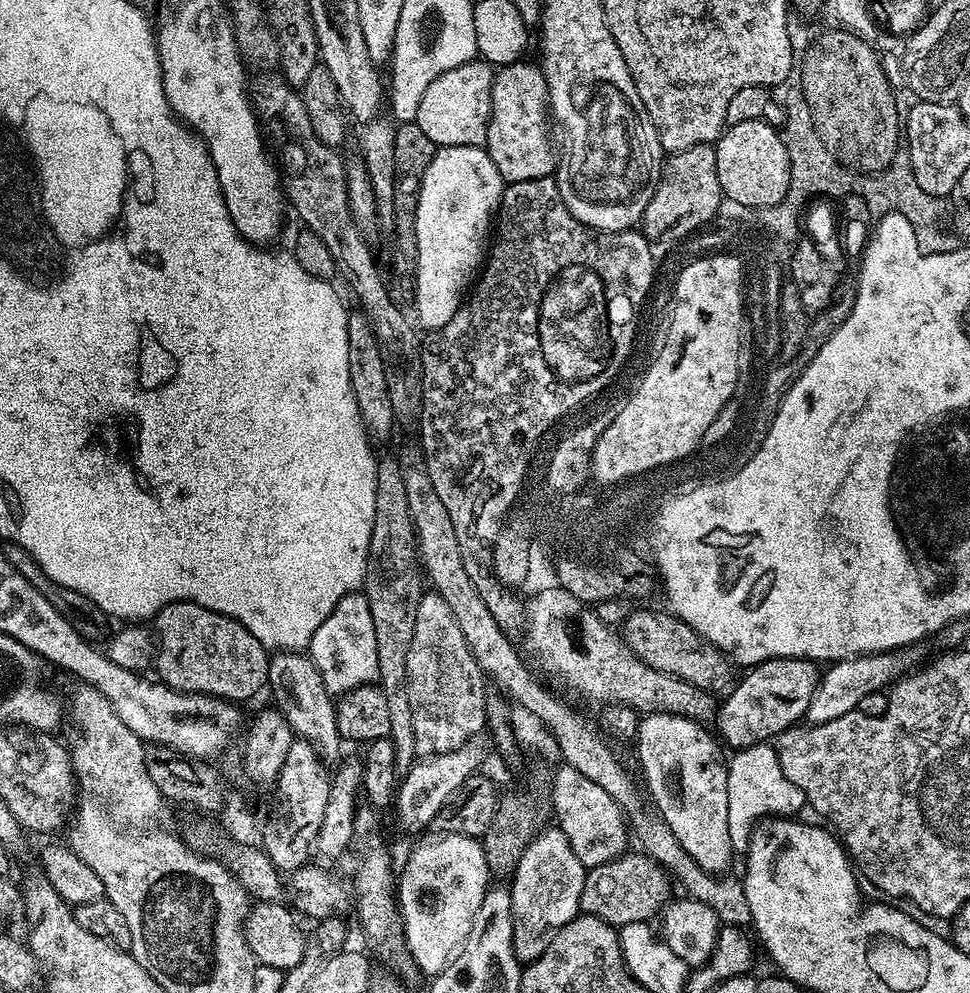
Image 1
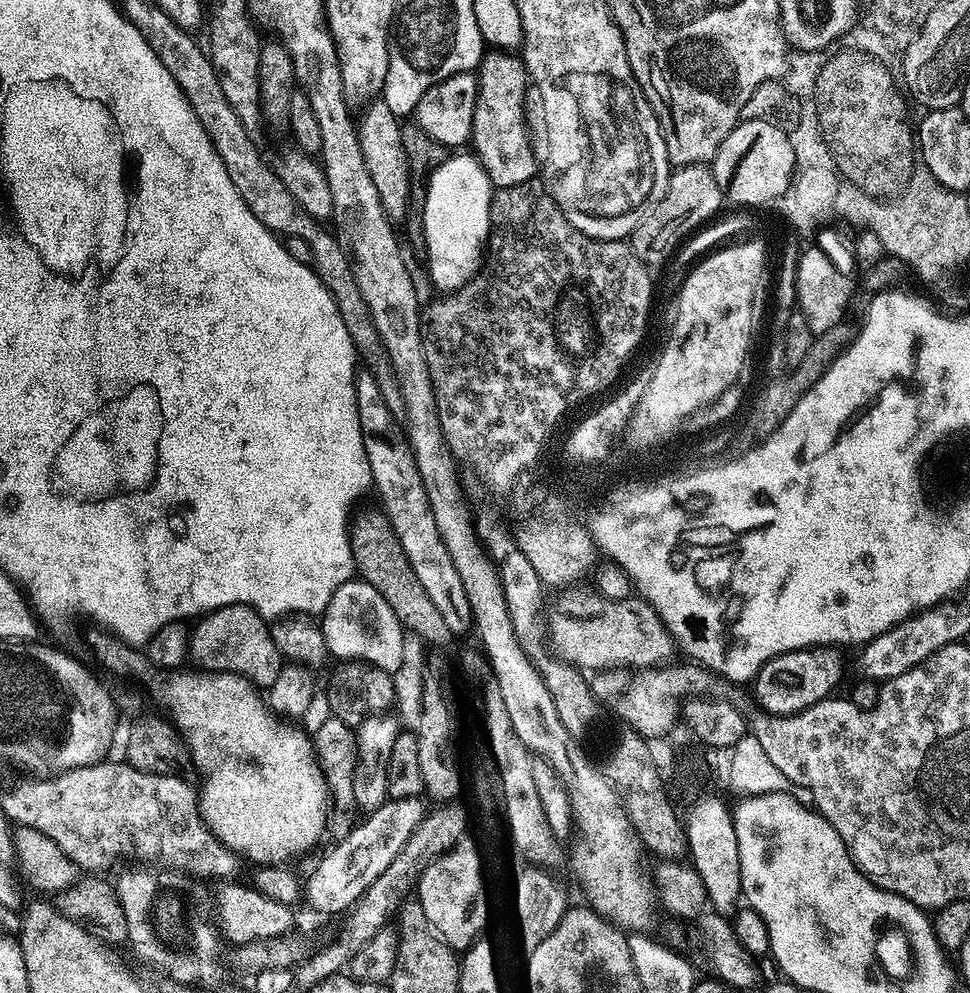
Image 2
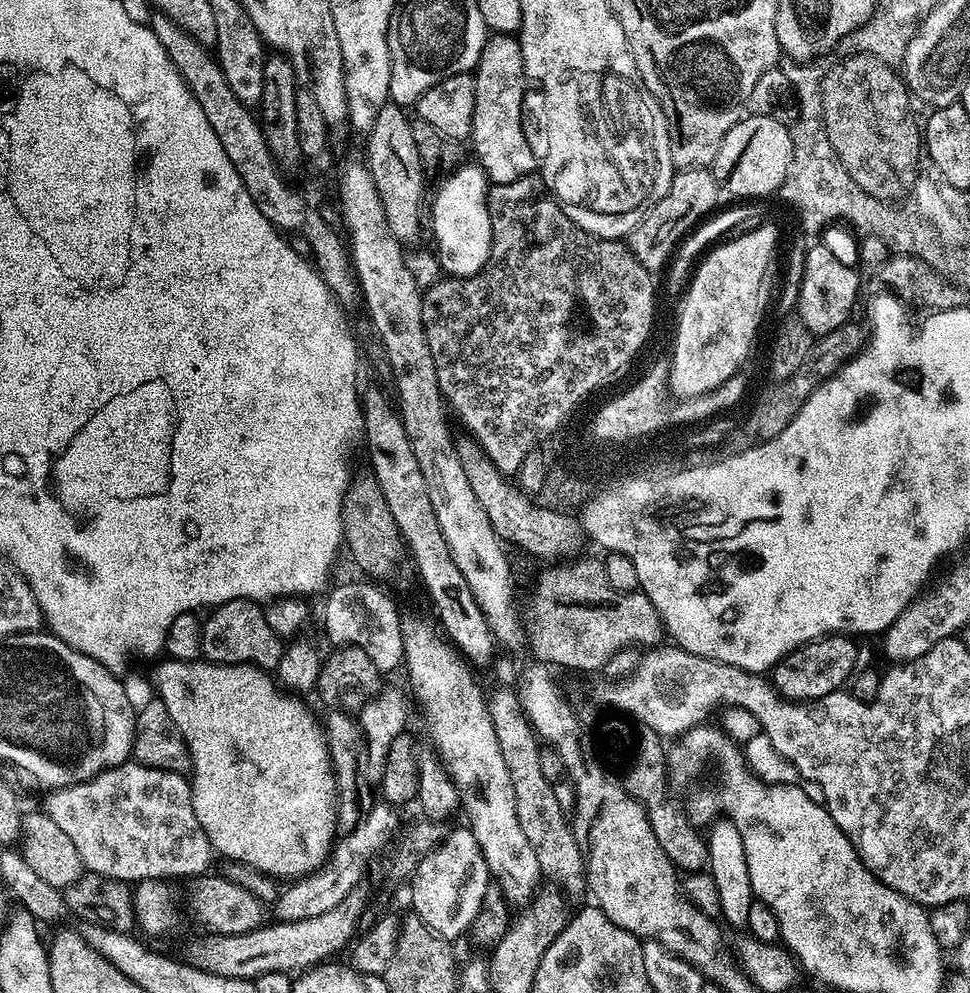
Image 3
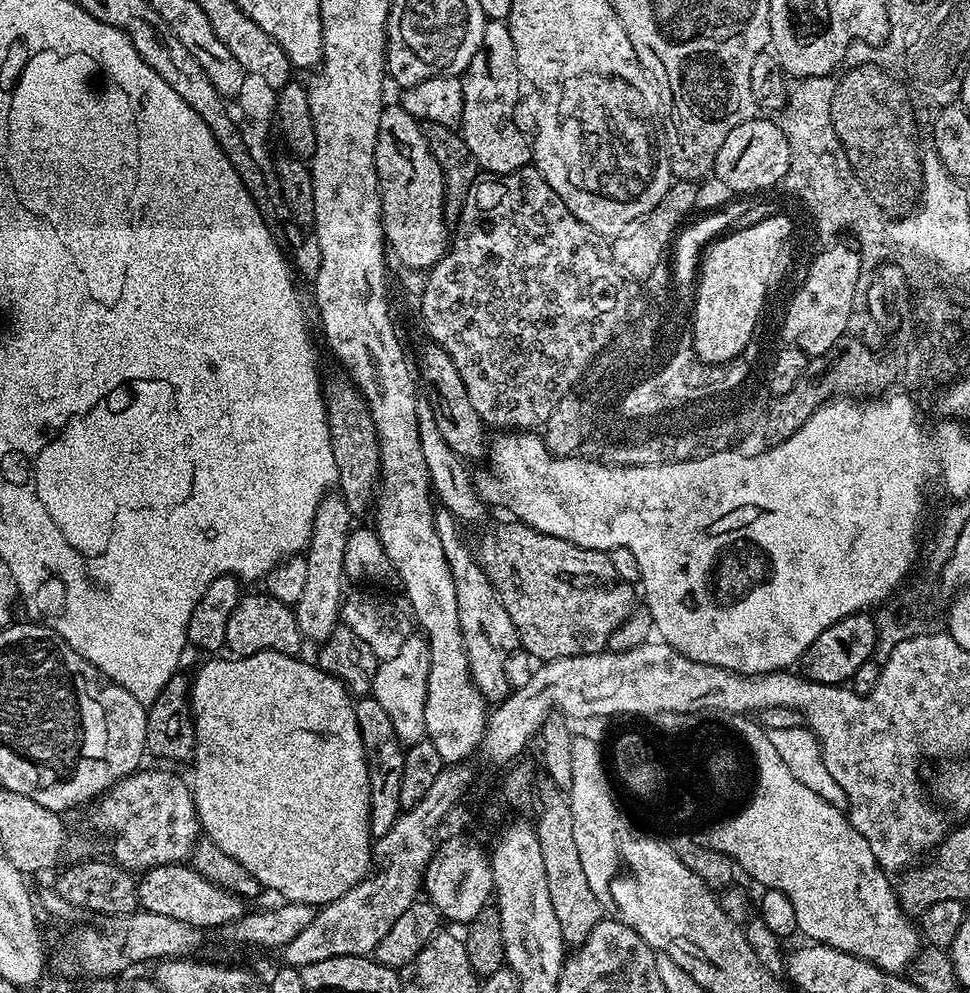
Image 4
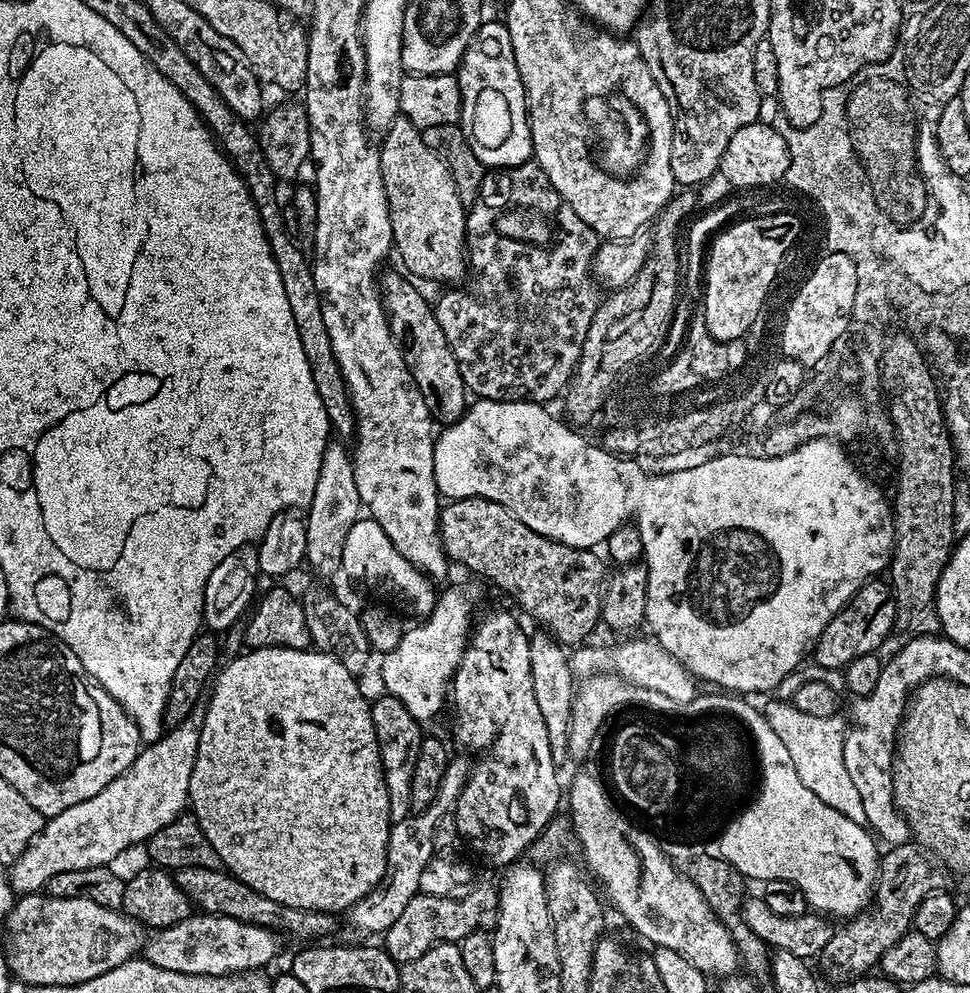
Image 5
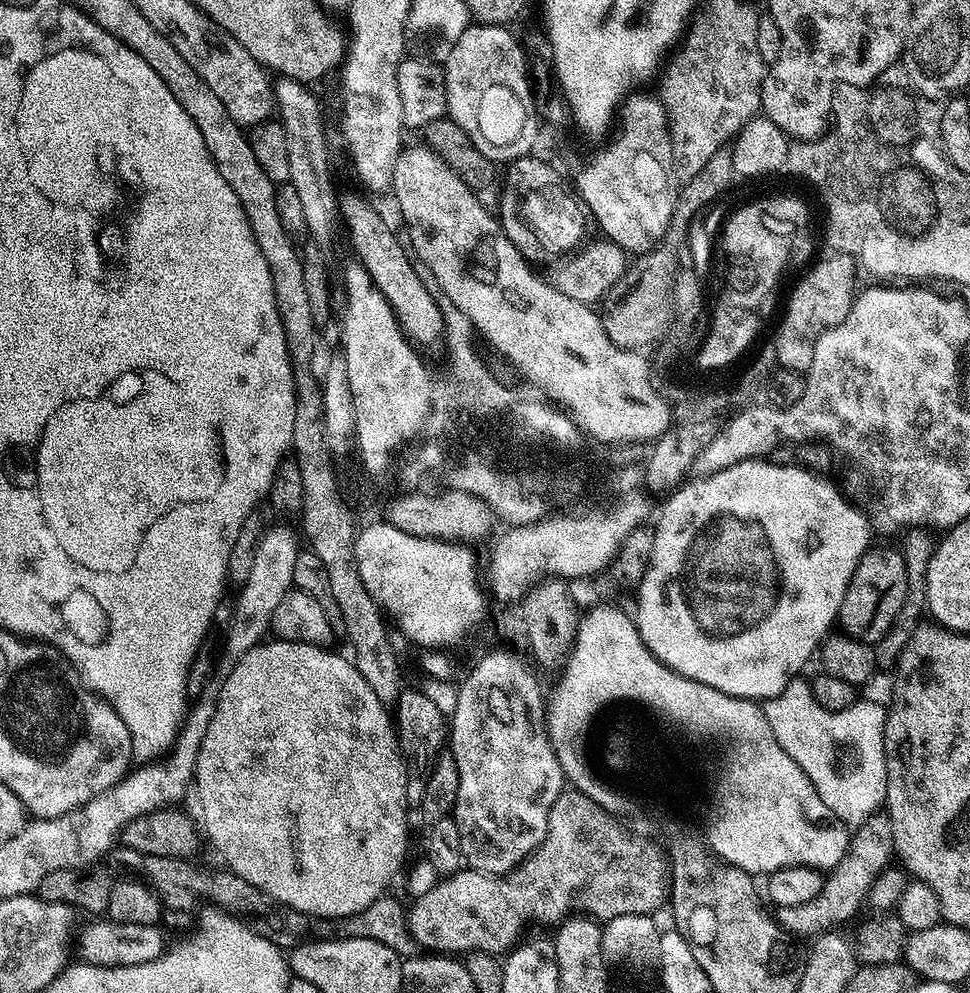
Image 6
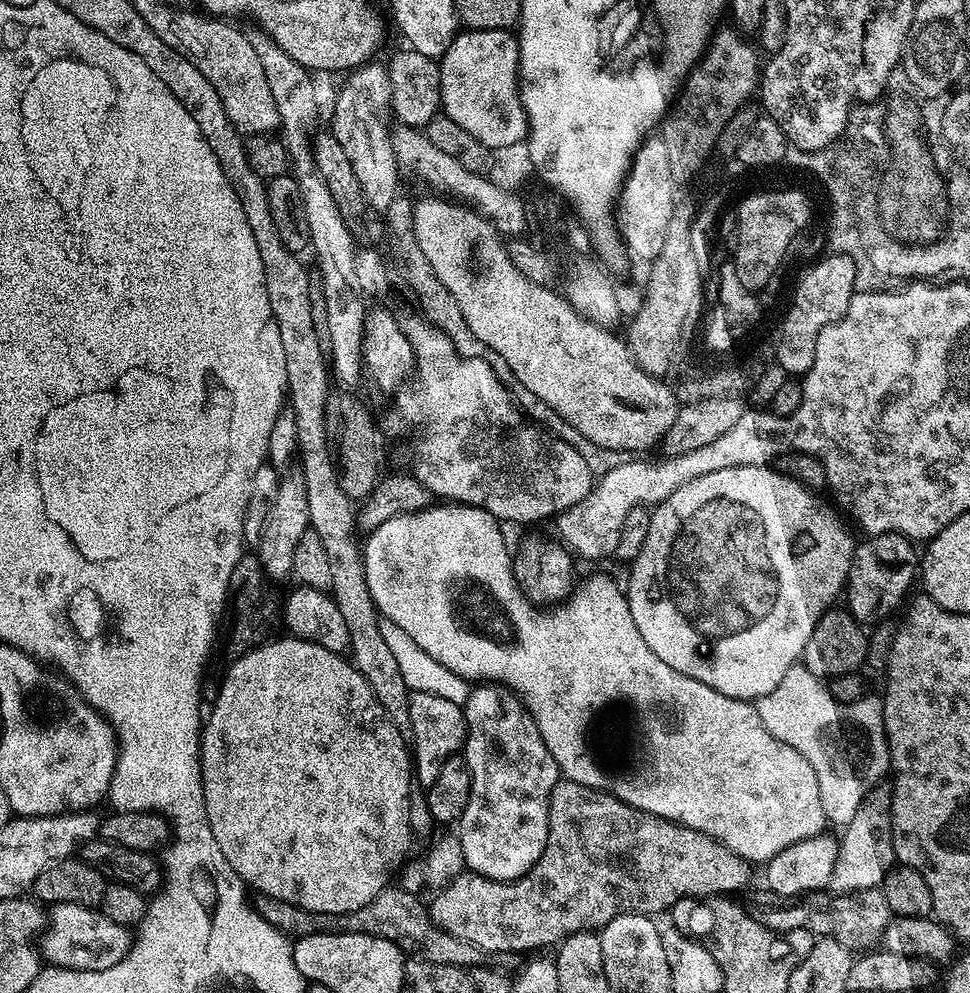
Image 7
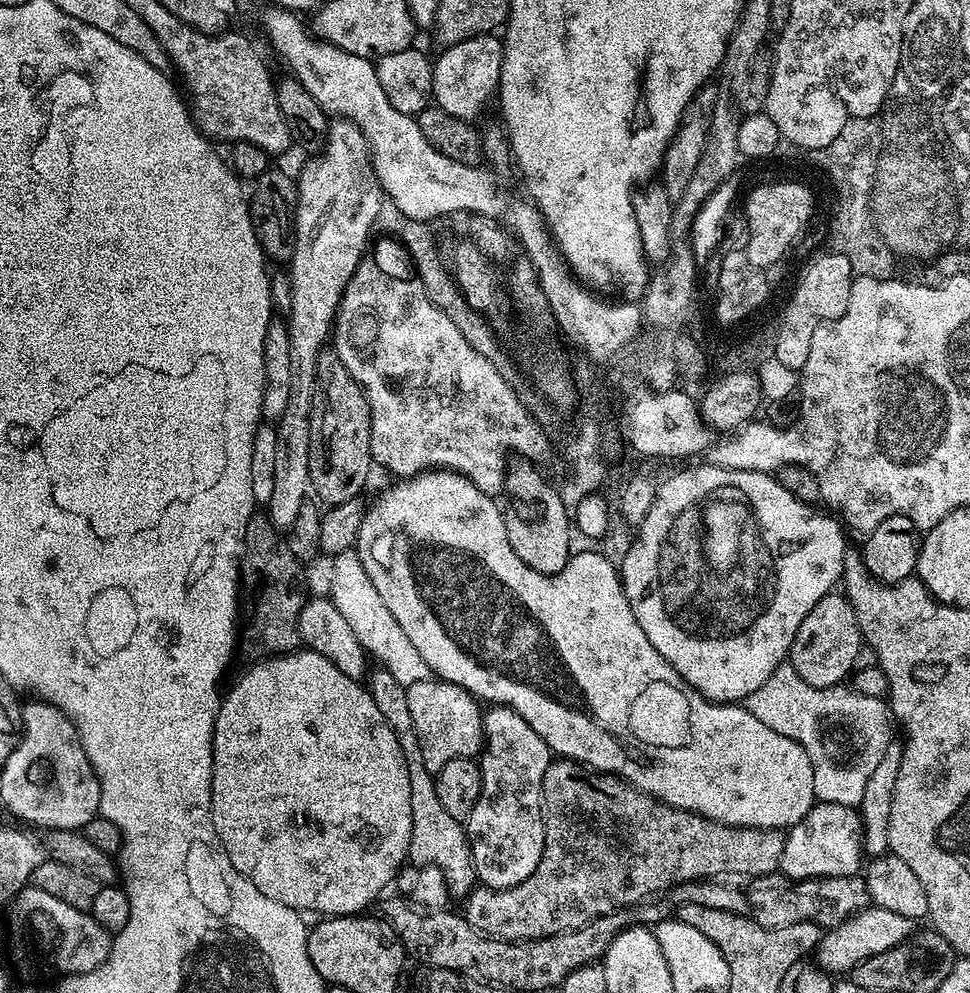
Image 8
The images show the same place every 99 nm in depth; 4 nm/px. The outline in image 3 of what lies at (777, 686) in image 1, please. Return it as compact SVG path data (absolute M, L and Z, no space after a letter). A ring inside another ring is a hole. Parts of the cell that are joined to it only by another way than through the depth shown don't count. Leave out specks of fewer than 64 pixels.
M833 634L794 649L771 669L772 684L785 699L797 702L817 700L831 692L841 691L851 681L858 668L856 659L859 658L860 652L852 640L855 639L848 634Z

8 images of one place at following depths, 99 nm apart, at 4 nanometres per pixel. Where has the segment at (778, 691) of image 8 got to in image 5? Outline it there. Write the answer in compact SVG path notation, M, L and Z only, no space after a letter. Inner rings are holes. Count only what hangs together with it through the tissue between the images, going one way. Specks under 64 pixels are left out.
M787 699L772 700L763 705L763 714L770 722L770 727L778 734L778 738L786 745L786 751L794 762L794 770L798 770L798 778L808 789L814 790L826 806L838 810L838 814L846 814L850 822L867 825L866 810L862 810L862 797L854 782L850 782L850 774L846 774L844 761L844 733L846 724L840 721L839 715L830 718L814 718L811 714L802 714Z

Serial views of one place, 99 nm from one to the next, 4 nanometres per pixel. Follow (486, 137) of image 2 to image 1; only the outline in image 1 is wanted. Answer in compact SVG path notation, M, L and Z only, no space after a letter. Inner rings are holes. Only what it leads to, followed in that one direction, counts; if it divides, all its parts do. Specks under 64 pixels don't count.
M521 58L503 65L492 78L492 113L486 151L508 184L552 176L558 163L554 148L552 152L552 136L548 133L550 109L544 69L539 63L527 64L526 61Z

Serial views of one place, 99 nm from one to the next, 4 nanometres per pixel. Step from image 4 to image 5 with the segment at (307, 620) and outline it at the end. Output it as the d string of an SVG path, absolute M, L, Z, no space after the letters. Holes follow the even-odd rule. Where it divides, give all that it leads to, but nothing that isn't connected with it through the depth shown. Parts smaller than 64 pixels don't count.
M340 442L329 443L322 454L322 466L318 470L318 486L314 486L314 498L306 505L306 564L320 576L332 576L341 571L342 546L346 546L346 534L350 526L361 519L362 505L358 498L358 482L354 482L353 455Z

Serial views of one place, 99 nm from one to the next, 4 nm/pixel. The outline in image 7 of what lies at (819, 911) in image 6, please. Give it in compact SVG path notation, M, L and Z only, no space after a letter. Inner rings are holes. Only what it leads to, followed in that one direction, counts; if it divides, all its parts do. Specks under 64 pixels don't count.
M886 784L876 785L868 792L862 805L844 826L839 839L839 854L836 856L829 889L836 894L851 894L868 888L879 887L896 859L892 830L892 791Z

